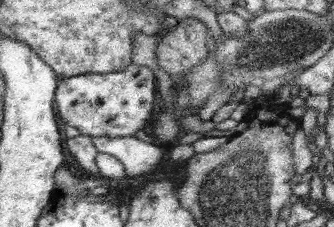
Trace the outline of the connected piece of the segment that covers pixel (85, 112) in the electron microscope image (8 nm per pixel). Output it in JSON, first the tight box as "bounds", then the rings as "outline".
{"bounds":[56,64,159,137],"outline":[[[132,64],[120,73],[87,73],[76,77],[63,77],[56,92],[56,110],[63,124],[70,125],[89,136],[124,137],[136,135],[136,131],[149,133],[159,112],[156,100],[156,78],[150,67]]]}

